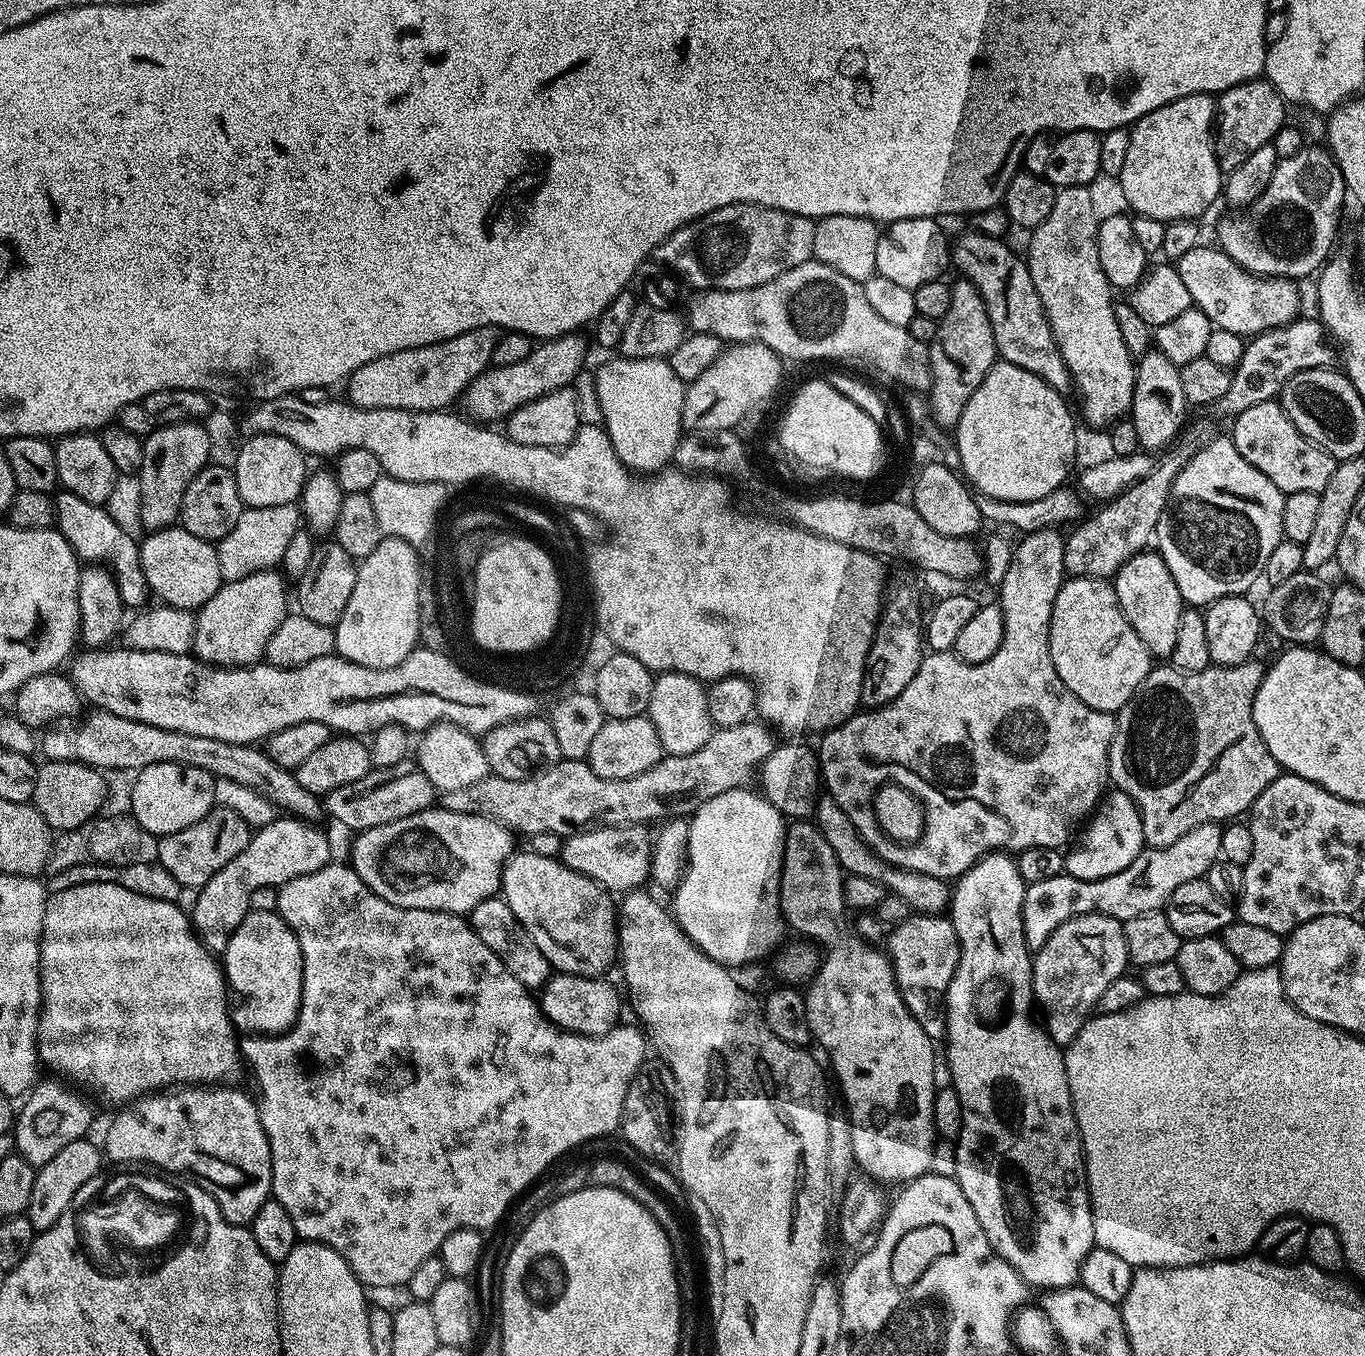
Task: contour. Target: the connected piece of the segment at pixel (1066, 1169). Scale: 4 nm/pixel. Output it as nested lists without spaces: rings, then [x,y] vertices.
[[[989,854],[976,861],[963,876],[959,877],[950,898],[950,919],[956,937],[960,943],[958,966],[954,970],[954,978],[950,982],[948,992],[944,996],[944,1030],[946,1045],[948,1044],[948,1072],[952,1075],[950,1087],[958,1094],[958,1102],[962,1102],[962,1130],[955,1140],[956,1175],[955,1179],[962,1186],[962,1194],[966,1194],[966,1202],[974,1206],[974,1214],[978,1214],[978,1222],[992,1243],[993,1250],[1020,1275],[1025,1285],[1036,1288],[1060,1288],[1067,1290],[1080,1279],[1086,1258],[1094,1247],[1094,1222],[1092,1221],[1092,1199],[1088,1196],[1088,1173],[1084,1171],[1084,1143],[1080,1140],[1080,1131],[1076,1115],[1072,1109],[1072,1095],[1066,1078],[1064,1065],[1065,1049],[1053,1040],[1043,1023],[1040,1024],[1031,1016],[1034,1009],[1032,995],[1032,958],[1033,953],[1026,942],[1024,933],[1024,890],[1025,882],[1018,874],[1015,859],[1008,854]]]

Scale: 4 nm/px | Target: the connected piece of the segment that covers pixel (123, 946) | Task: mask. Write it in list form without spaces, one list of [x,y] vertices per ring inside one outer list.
[[[94,882],[93,885],[76,885],[70,889],[61,892],[53,892],[46,902],[46,910],[44,911],[44,921],[42,922],[42,930],[40,931],[40,1015],[36,1021],[36,1040],[35,1055],[38,1057],[39,1063],[45,1064],[48,1068],[53,1068],[56,1072],[61,1072],[64,1076],[69,1076],[76,1084],[89,1084],[96,1092],[101,1092],[106,1099],[112,1104],[124,1104],[120,1106],[128,1106],[133,1102],[139,1101],[141,1098],[147,1097],[149,1094],[159,1093],[161,1090],[171,1089],[173,1086],[220,1086],[228,1080],[240,1068],[240,1060],[242,1061],[242,1048],[238,1043],[236,1045],[236,1036],[234,1025],[230,1015],[230,1004],[228,1008],[228,996],[226,991],[226,977],[221,961],[210,951],[207,944],[197,935],[196,929],[193,927],[189,913],[184,912],[176,903],[170,901],[162,901],[158,898],[152,898],[146,894],[135,893],[134,890],[124,889],[118,884],[107,884],[106,882]]]

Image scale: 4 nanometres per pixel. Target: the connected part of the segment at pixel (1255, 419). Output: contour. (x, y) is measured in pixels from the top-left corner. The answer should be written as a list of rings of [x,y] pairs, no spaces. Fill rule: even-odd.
[[[1279,399],[1258,402],[1235,416],[1231,424],[1230,439],[1234,442],[1234,450],[1238,450],[1254,470],[1262,470],[1280,492],[1298,494],[1326,490],[1326,482],[1330,482],[1330,474],[1334,474],[1338,461],[1326,449],[1302,435],[1282,410]]]

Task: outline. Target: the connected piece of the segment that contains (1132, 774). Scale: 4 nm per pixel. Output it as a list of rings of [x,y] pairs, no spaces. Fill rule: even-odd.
[[[1253,659],[1242,662],[1233,668],[1209,666],[1202,669],[1201,672],[1182,672],[1171,666],[1165,666],[1165,668],[1156,666],[1149,671],[1148,676],[1136,688],[1135,694],[1131,696],[1126,706],[1115,713],[1116,729],[1108,755],[1108,775],[1111,783],[1119,791],[1132,797],[1140,807],[1144,843],[1147,847],[1165,848],[1178,842],[1178,838],[1182,838],[1182,834],[1186,834],[1203,824],[1228,822],[1233,818],[1243,817],[1240,815],[1243,812],[1245,815],[1251,809],[1252,803],[1258,798],[1258,794],[1262,794],[1262,790],[1266,790],[1266,786],[1270,786],[1270,782],[1274,782],[1276,777],[1281,775],[1280,764],[1270,754],[1270,750],[1266,750],[1266,742],[1262,742],[1262,738],[1258,734],[1258,726],[1254,723],[1254,714],[1252,713],[1256,692],[1264,681],[1265,673],[1265,665]]]

